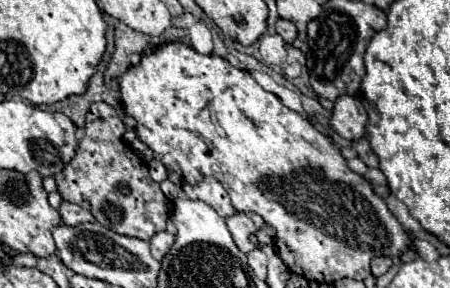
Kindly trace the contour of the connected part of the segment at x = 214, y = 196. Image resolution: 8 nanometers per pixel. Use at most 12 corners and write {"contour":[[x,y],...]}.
{"contour":[[206,177],[198,185],[184,183],[192,201],[208,203],[220,217],[232,217],[236,209],[224,187]]}

